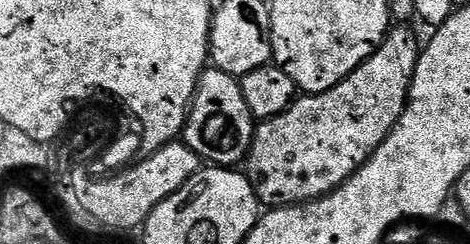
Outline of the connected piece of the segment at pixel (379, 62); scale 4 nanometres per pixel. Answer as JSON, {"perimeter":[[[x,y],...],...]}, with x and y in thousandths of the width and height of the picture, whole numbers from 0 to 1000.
{"perimeter":[[[866,107],[834,111],[806,201],[717,352],[689,377],[638,389],[604,459],[557,496],[543,529],[521,660],[521,717],[534,742],[553,840],[579,857],[609,852],[613,836],[649,836],[726,766],[840,529],[866,430],[866,389],[874,381],[874,324],[894,209],[894,168],[883,168]]]}

